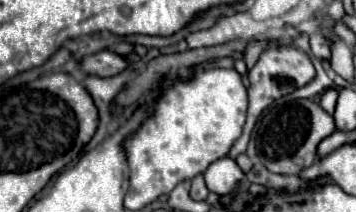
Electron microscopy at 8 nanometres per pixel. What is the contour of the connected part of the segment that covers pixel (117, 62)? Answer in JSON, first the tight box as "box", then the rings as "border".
{"box":[81,51,127,77],"border":[[[99,51],[95,55],[89,55],[81,61],[83,71],[89,75],[99,75],[99,77],[113,77],[119,75],[121,71],[127,69],[127,59],[113,53],[113,51]]]}

